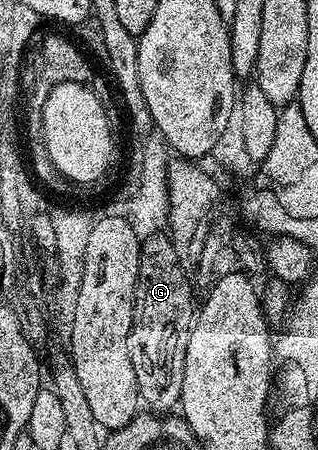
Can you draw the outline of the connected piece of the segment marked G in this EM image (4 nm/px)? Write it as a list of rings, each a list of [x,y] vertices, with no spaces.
[[[168,236],[146,237],[141,245],[139,278],[136,279],[129,349],[141,401],[148,411],[158,414],[170,413],[180,405],[187,342],[195,319],[193,292],[178,255],[177,246]]]

